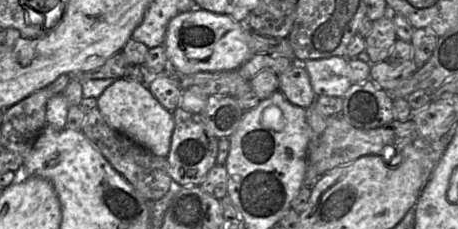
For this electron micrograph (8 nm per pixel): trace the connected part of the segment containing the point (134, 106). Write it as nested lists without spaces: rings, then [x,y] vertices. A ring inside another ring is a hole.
[[[118,78],[97,98],[97,108],[111,128],[157,156],[168,156],[175,126],[174,117],[152,95],[147,85]]]

